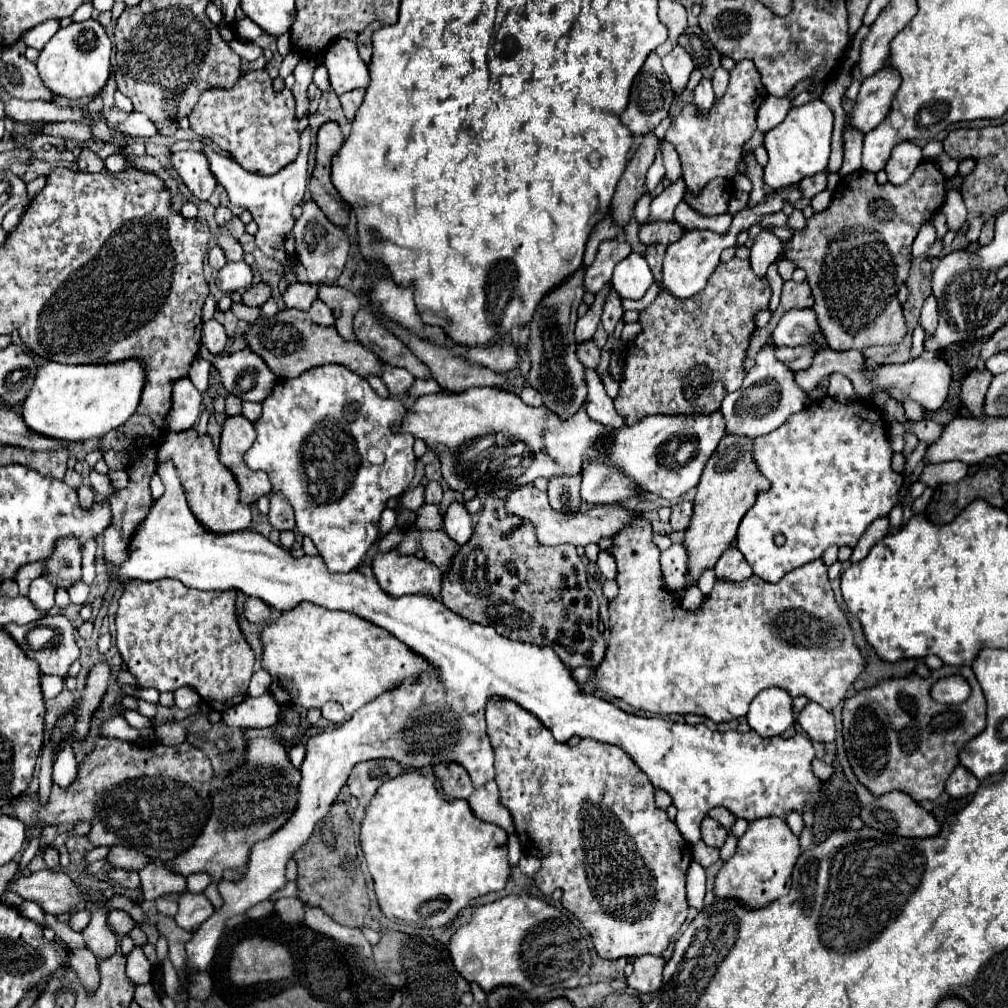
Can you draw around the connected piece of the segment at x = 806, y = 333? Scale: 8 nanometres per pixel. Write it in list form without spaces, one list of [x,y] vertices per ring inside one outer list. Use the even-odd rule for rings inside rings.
[[[813,308],[803,310],[789,310],[777,324],[773,332],[773,344],[775,346],[811,346],[815,350],[827,348],[825,336],[819,328],[819,322],[815,318]]]

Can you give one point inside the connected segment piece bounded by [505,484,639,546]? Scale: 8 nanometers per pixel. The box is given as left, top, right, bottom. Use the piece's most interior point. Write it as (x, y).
(552, 528)

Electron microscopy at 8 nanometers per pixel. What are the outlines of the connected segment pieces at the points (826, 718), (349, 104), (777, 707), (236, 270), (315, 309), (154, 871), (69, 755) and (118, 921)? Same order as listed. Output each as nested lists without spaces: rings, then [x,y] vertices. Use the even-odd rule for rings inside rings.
[[[809,702],[799,714],[799,724],[803,732],[817,742],[833,742],[835,740],[835,720],[829,710],[819,704]]]
[[[357,88],[357,90],[351,90],[351,92],[345,92],[343,96],[339,96],[341,106],[343,106],[343,112],[345,112],[345,116],[347,116],[349,120],[353,120],[357,106],[363,102],[363,96],[365,96],[365,90],[363,90],[363,88]]]
[[[767,688],[757,698],[753,698],[747,722],[763,738],[779,736],[793,724],[791,696],[781,688]]]
[[[241,260],[241,262],[227,262],[219,274],[217,274],[217,286],[221,292],[243,292],[245,288],[251,286],[251,280],[253,280],[253,270],[251,266]]]
[[[321,300],[313,302],[313,306],[309,308],[309,316],[311,316],[313,322],[317,322],[321,326],[333,326],[335,324],[335,318],[333,318],[331,310]]]
[[[147,864],[143,870],[139,870],[141,876],[141,890],[147,900],[157,900],[165,894],[185,894],[187,892],[187,880],[183,876],[173,874],[163,864]]]
[[[65,746],[65,750],[61,750],[61,754],[57,756],[55,764],[53,764],[53,782],[57,786],[69,788],[77,778],[77,762],[75,762],[75,754],[71,746]]]
[[[111,910],[109,914],[109,926],[119,934],[129,934],[135,928],[135,920],[123,912],[123,910]]]

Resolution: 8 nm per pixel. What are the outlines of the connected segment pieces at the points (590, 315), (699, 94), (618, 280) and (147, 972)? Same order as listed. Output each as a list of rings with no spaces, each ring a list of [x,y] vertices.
[[[609,284],[595,296],[595,304],[589,308],[589,312],[577,320],[577,326],[575,326],[575,344],[581,344],[581,342],[587,342],[593,338],[593,332],[599,324],[599,318],[601,318],[601,310],[603,310],[603,302],[609,294]]]
[[[703,78],[701,84],[695,88],[693,104],[695,104],[695,108],[697,108],[703,116],[707,116],[709,110],[711,110],[711,106],[713,106],[713,102],[715,102],[715,96],[713,96],[713,88],[711,88],[711,80]]]
[[[631,252],[629,258],[625,258],[615,268],[611,284],[621,298],[631,298],[631,300],[643,298],[649,286],[653,284],[653,274],[647,260],[641,254]]]
[[[135,946],[127,956],[127,976],[135,984],[147,984],[151,980],[151,962],[139,946]]]

